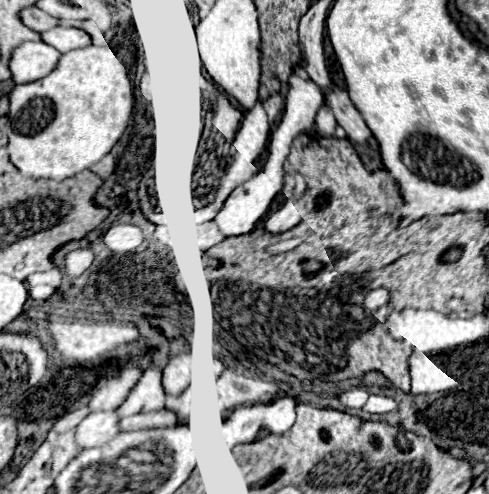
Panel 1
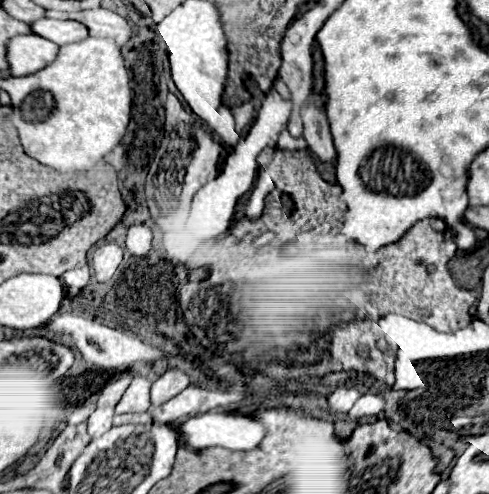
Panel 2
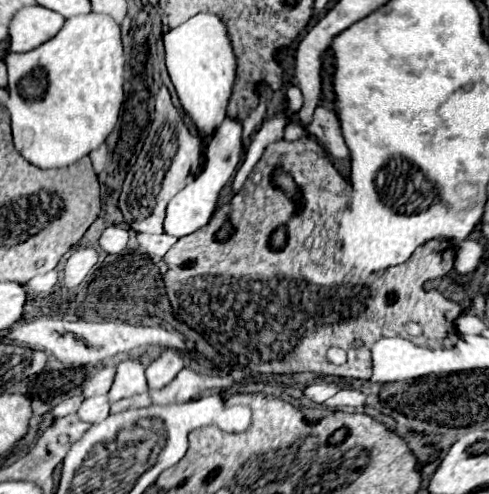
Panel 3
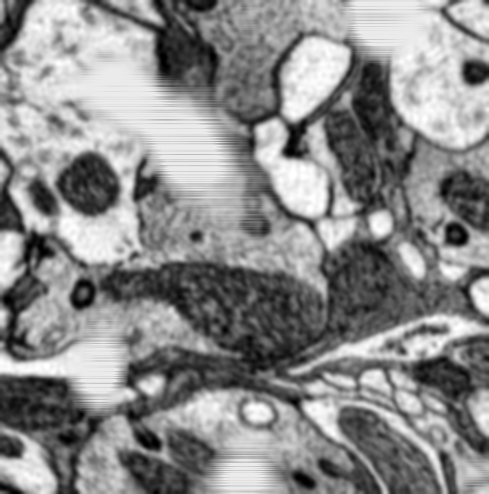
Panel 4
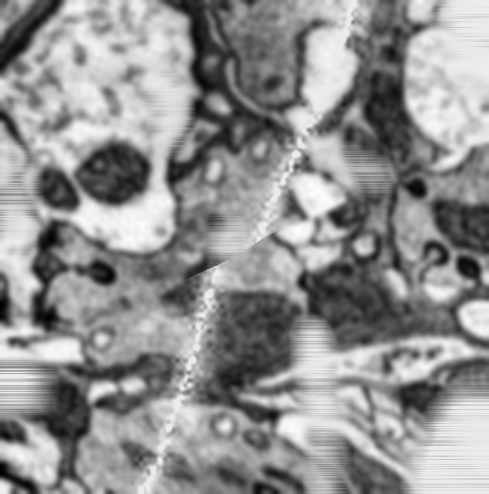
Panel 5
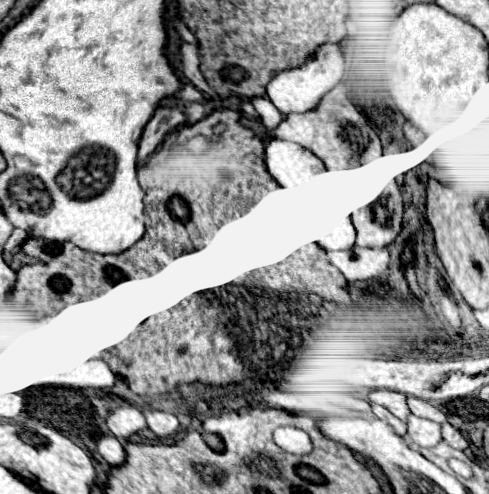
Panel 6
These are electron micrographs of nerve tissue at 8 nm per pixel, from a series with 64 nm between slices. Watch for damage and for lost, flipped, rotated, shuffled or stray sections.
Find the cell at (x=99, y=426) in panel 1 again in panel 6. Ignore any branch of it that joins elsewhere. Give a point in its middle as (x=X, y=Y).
(x=425, y=432)

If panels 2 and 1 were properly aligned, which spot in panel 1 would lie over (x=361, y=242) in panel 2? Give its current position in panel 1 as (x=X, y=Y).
(x=390, y=240)

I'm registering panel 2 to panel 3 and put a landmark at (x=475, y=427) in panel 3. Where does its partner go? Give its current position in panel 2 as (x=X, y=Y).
(x=459, y=409)

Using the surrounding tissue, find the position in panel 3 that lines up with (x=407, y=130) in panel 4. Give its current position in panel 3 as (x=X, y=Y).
(x=91, y=148)

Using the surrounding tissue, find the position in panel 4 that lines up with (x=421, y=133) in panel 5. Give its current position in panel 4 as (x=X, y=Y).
(x=411, y=121)

